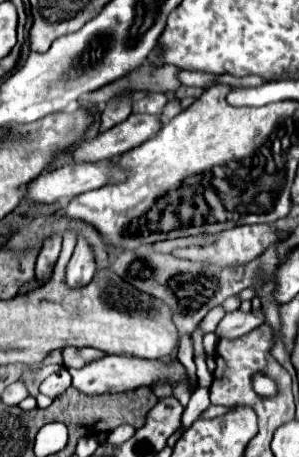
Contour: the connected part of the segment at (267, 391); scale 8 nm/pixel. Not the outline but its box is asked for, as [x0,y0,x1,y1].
[253,375,277,397]

